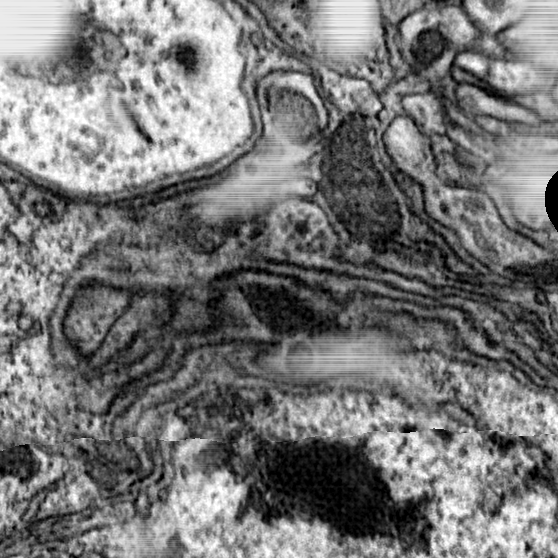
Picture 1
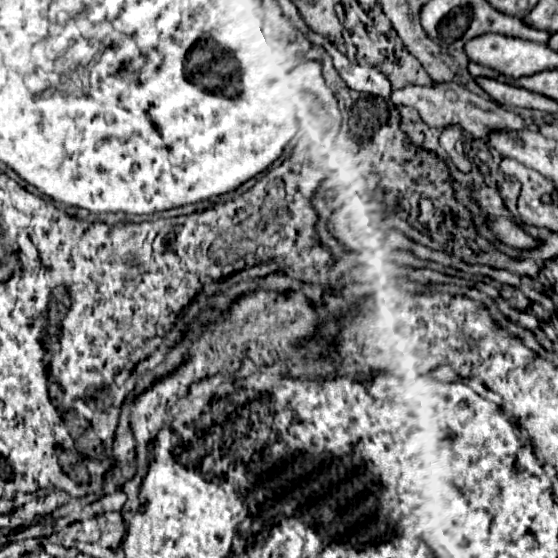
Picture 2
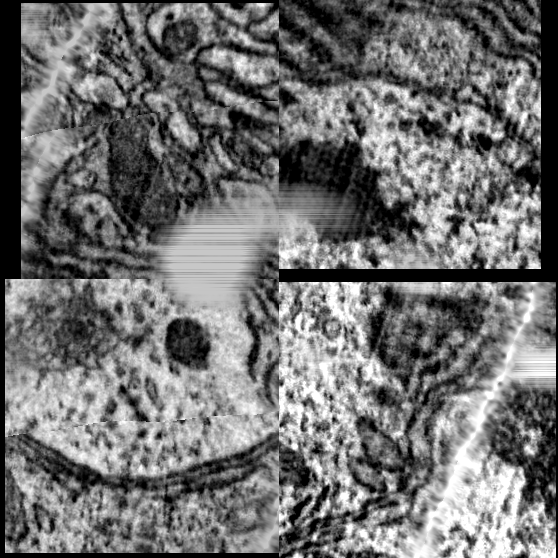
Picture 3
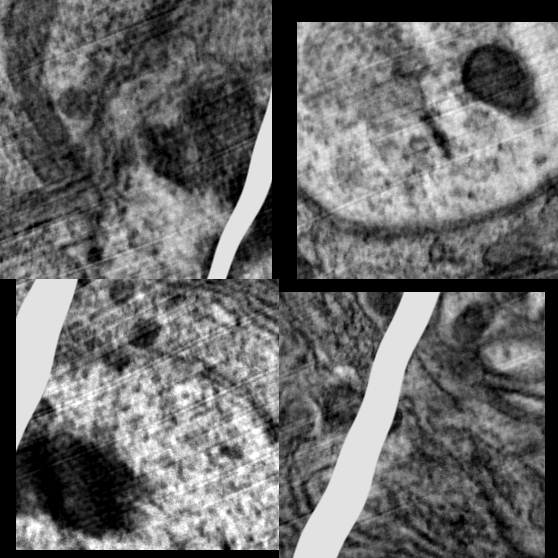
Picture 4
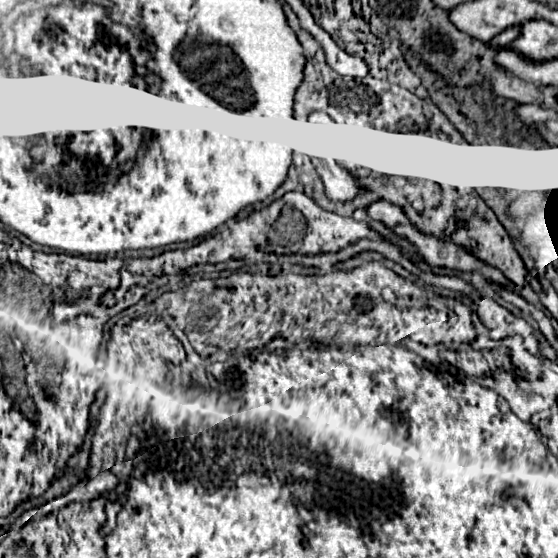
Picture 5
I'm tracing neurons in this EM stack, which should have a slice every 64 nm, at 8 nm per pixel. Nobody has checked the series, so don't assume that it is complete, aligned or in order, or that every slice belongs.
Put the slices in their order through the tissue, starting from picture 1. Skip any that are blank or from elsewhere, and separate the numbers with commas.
1, 3, 2, 4, 5

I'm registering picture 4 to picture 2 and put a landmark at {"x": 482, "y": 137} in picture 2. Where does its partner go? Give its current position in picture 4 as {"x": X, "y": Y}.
{"x": 495, "y": 447}

